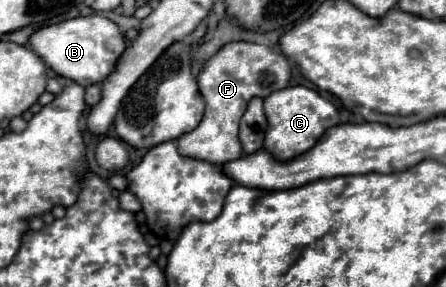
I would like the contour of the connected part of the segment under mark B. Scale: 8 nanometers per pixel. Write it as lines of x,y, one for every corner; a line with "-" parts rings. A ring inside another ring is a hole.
77,16
71,20
63,20
63,24
49,24
35,30
29,36
29,48
59,76
65,76
81,86
101,84
111,70
115,68
119,56
123,54
127,42
123,40
123,32
115,22
105,16

